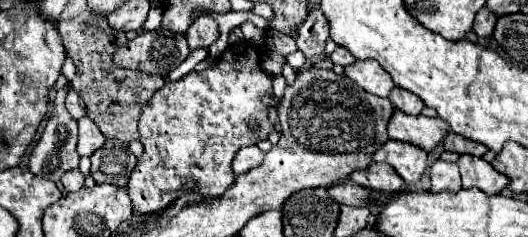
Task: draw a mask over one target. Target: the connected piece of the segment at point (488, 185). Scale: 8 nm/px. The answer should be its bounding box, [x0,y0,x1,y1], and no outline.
[457,155,509,195]

